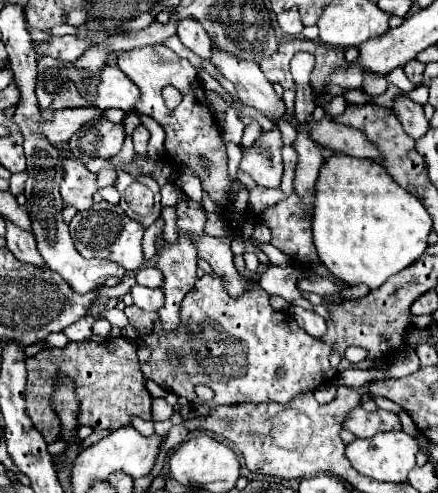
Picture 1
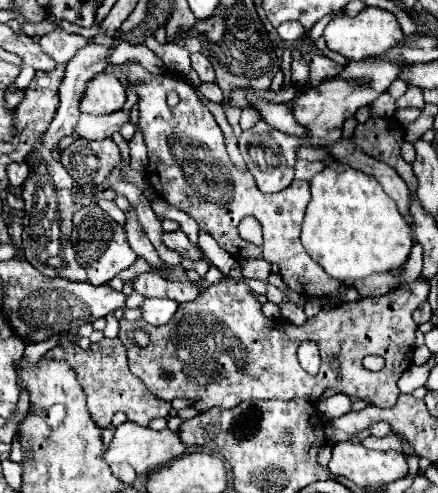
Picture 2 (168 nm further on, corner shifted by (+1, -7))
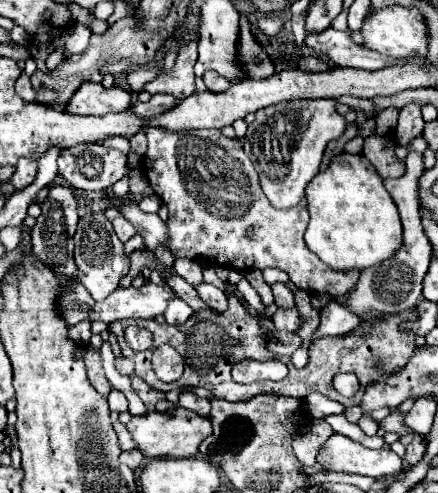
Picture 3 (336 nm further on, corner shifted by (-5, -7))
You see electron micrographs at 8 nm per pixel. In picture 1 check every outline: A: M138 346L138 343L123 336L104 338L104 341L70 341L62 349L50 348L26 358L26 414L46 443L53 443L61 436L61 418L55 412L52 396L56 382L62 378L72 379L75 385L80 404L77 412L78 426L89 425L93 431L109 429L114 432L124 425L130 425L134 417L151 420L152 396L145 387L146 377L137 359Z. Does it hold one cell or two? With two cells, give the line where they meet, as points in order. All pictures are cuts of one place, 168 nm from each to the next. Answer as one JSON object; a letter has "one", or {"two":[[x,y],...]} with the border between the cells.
{"A":"one"}

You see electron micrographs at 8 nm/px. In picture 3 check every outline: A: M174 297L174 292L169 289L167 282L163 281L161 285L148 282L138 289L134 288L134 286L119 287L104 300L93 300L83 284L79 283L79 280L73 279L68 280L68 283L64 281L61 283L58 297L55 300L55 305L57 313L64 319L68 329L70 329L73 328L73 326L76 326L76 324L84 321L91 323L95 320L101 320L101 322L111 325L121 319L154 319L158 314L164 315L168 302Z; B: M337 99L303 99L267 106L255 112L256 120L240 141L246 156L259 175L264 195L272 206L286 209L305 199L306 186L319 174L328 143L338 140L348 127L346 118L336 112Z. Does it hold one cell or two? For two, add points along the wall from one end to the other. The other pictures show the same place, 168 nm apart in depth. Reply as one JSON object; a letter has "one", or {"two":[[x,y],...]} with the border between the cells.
{"A":"one","B":"one"}

